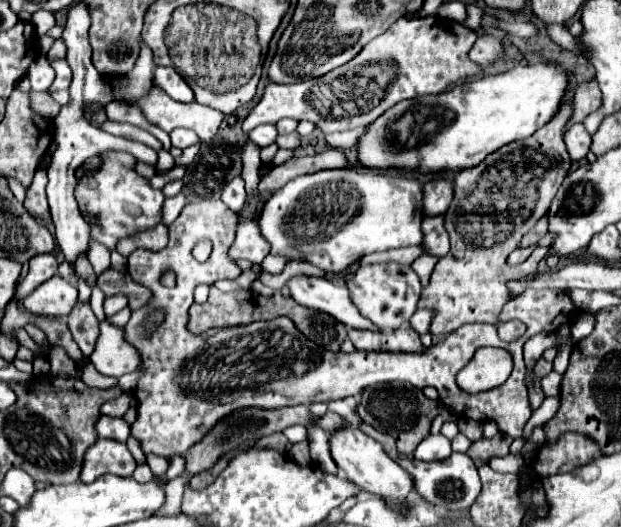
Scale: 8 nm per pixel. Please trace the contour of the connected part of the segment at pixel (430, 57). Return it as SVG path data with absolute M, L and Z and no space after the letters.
M404 16L388 32L364 46L352 62L322 78L288 86L270 82L260 102L244 118L242 130L250 132L260 124L274 124L280 118L310 120L324 134L368 126L402 100L446 92L450 86L478 76L480 68L468 58L474 40L476 32L458 22L440 16Z

